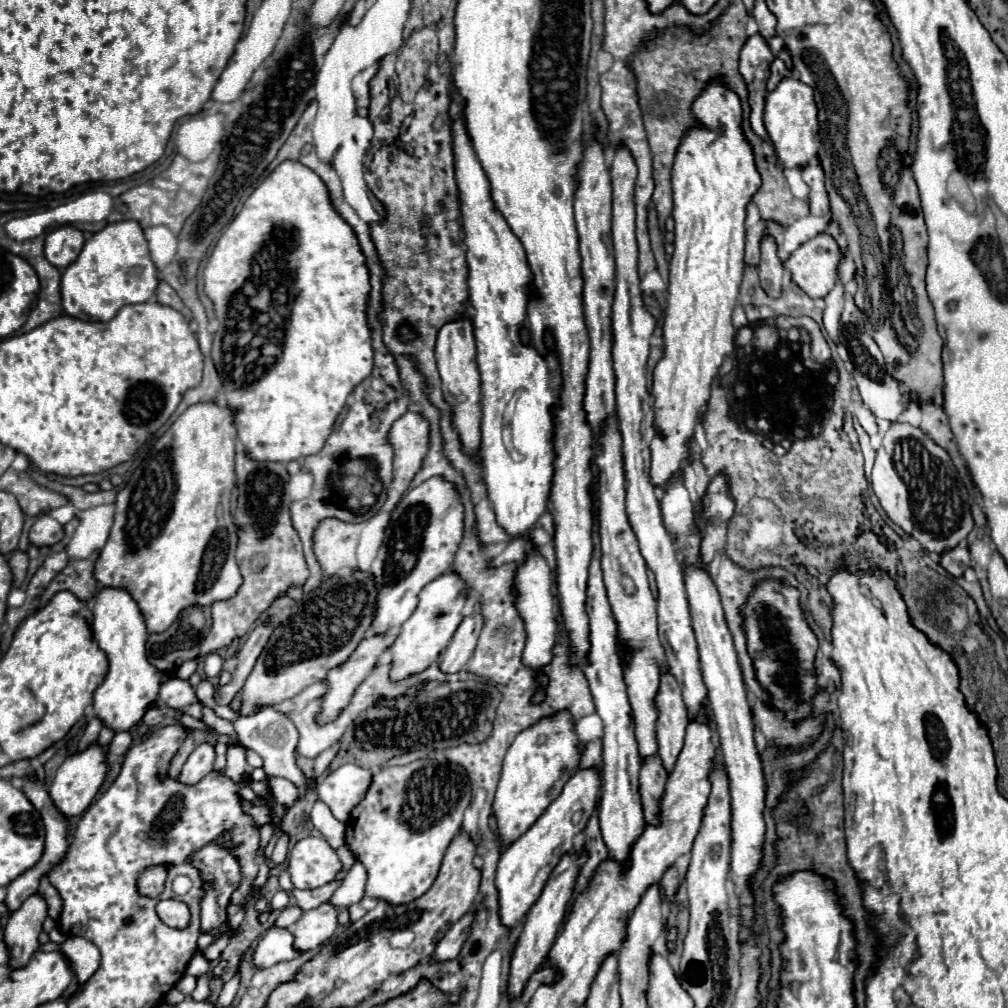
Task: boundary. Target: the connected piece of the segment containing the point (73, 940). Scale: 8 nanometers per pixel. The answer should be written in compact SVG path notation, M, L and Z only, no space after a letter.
M70 936L70 938L66 938L66 942L62 944L60 950L68 958L70 968L78 976L80 984L88 982L88 978L100 966L100 952L98 952L98 948L90 940L86 940L82 936Z

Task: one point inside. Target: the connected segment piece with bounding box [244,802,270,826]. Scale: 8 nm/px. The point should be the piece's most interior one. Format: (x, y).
(260, 813)

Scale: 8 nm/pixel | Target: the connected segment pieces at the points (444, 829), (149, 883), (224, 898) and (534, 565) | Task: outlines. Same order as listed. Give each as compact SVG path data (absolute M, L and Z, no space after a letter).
M422 758L406 766L390 766L372 776L372 784L352 810L346 824L346 846L368 870L366 896L382 898L390 904L406 904L420 898L436 880L440 860L452 838L460 832L464 810L472 798L470 780L458 764L440 758Z
M152 866L140 874L138 890L144 896L154 894L154 892L158 892L158 886L160 888L164 886L164 880L166 880L166 868L164 866Z
M218 844L200 848L192 856L192 864L208 882L212 882L210 886L206 886L206 896L200 904L200 928L202 932L208 932L226 922L226 906L230 894L240 882L240 870L234 856Z
M534 552L526 558L526 562L518 568L514 586L518 590L518 600L516 608L520 610L520 616L526 622L526 648L524 648L524 664L530 668L542 668L552 660L552 646L556 644L556 632L558 632L558 622L554 616L554 596L552 596L552 584L554 584L554 574L552 568L546 564L546 560Z

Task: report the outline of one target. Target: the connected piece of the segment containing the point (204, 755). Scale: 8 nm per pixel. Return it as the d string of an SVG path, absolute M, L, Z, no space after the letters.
M212 744L196 746L196 750L188 756L178 780L184 782L184 784L200 782L208 772L212 772L214 758L216 758L216 750L214 750Z

